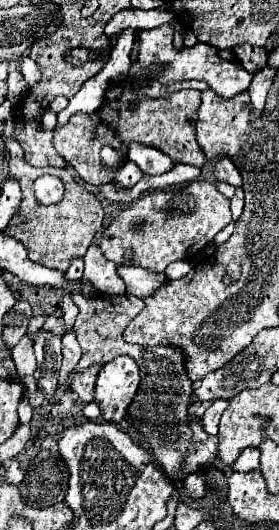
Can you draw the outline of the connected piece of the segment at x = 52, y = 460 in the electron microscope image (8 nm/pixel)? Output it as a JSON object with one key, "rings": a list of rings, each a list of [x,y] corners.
{"rings":[[[42,451],[30,463],[20,483],[20,495],[30,507],[50,507],[64,501],[68,487],[68,469],[54,451]]]}

